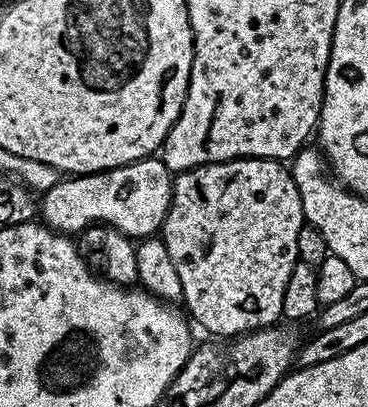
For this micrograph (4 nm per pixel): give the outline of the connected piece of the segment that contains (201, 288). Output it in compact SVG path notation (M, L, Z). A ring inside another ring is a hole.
M239 157L233 161L219 161L213 165L199 165L196 169L175 174L170 207L168 214L164 216L162 239L166 243L166 251L170 251L170 260L174 262L174 267L178 270L178 279L182 279L182 305L185 305L183 308L187 316L195 324L197 321L206 332L217 333L220 336L217 338L220 339L235 339L257 329L275 326L282 317L282 294L286 292L286 282L290 279L290 271L301 256L300 232L303 229L306 229L306 222L302 211L302 199L287 164L273 161L270 157Z

